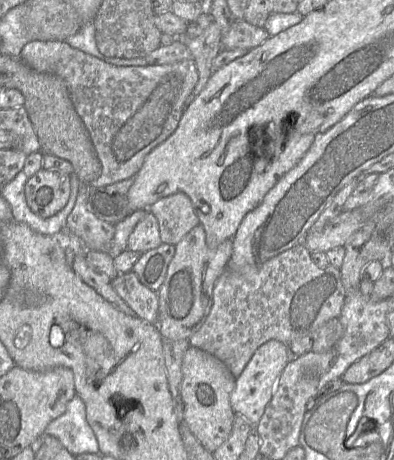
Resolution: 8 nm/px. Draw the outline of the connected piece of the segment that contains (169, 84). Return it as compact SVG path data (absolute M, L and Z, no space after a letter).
M30 41L23 47L19 58L33 70L41 73L56 75L65 82L74 109L88 131L96 155L102 167L100 176L96 180L89 183L89 185L93 187L108 186L113 183L134 177L138 173L143 165L146 156L155 147L164 142L176 130L182 114L186 108L186 101L193 92L199 79L198 70L193 59L183 60L165 65L115 66L90 54L71 47L68 43L66 43L66 41Z

